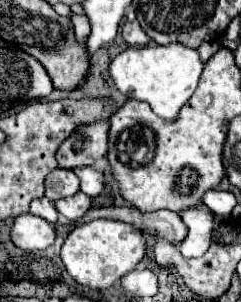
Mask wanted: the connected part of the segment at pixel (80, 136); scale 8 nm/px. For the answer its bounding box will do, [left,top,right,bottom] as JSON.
[57,122,107,168]

